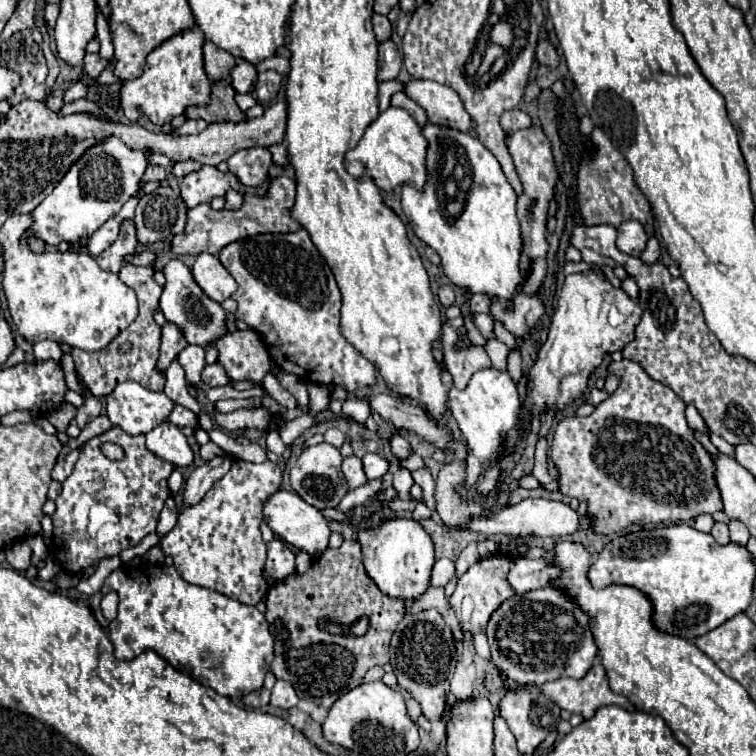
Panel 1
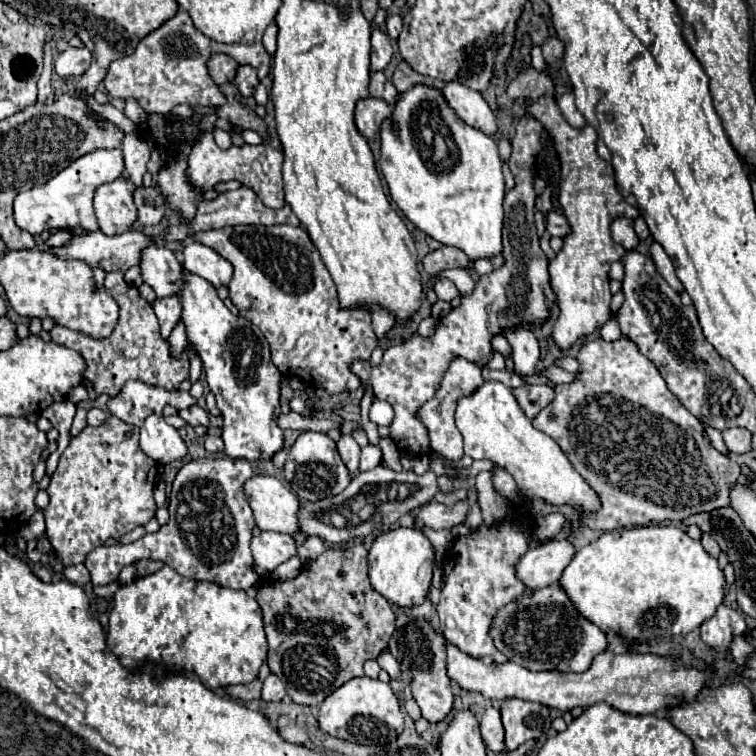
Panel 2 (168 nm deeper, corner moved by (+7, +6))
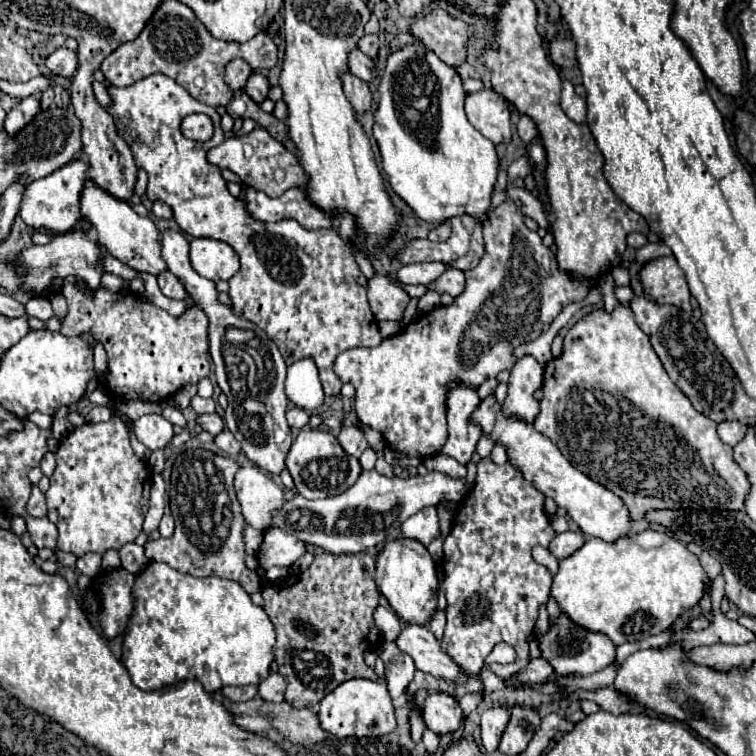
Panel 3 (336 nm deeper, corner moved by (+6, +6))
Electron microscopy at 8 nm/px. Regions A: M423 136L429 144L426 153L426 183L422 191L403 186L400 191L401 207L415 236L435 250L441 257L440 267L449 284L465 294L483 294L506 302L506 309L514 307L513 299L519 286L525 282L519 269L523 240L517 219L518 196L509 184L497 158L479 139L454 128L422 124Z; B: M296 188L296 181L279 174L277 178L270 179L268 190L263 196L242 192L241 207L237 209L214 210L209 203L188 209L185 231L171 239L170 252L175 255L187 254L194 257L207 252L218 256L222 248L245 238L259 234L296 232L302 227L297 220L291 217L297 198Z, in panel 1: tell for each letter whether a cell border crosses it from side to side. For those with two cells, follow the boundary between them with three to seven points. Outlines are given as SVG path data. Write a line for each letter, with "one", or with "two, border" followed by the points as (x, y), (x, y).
A: one
B: one

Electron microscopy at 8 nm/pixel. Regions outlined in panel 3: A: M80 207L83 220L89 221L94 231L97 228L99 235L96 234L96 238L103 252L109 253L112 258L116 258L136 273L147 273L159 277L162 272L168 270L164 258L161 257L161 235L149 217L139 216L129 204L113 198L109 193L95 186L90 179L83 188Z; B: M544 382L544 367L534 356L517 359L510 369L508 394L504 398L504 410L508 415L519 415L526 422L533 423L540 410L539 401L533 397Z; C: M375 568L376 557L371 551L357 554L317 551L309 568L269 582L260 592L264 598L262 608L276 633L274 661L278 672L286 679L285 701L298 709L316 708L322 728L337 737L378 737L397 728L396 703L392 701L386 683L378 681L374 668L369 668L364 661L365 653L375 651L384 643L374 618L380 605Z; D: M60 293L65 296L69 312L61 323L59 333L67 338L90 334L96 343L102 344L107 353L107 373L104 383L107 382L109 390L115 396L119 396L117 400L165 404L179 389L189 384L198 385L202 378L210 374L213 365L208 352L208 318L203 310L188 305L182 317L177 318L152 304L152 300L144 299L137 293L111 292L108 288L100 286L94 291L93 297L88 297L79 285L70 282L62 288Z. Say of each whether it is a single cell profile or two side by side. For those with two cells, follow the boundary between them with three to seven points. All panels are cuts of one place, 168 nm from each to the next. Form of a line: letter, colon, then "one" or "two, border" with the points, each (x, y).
A: one
B: one
C: two, border (377, 680), (363, 677), (347, 679), (337, 685), (316, 708)
D: one

